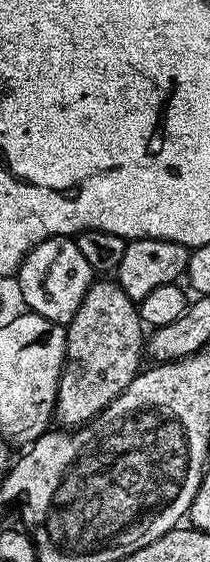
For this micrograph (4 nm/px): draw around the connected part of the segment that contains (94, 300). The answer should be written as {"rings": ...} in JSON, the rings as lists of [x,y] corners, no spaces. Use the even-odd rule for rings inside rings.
{"rings":[[[94,280],[87,295],[83,295],[83,303],[79,303],[79,311],[75,311],[75,319],[69,321],[65,330],[65,366],[59,379],[56,420],[61,420],[65,427],[80,427],[98,417],[137,378],[143,365],[141,353],[143,357],[146,345],[147,333],[143,328],[138,302],[132,301],[116,280]]]}

